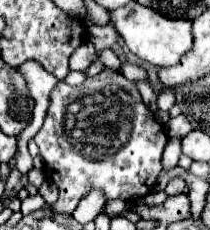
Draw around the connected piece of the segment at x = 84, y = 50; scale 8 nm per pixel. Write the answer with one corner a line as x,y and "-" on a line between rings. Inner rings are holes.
83,43
77,47
69,59
69,69
71,71
85,71
93,61
97,61
97,53
91,43

